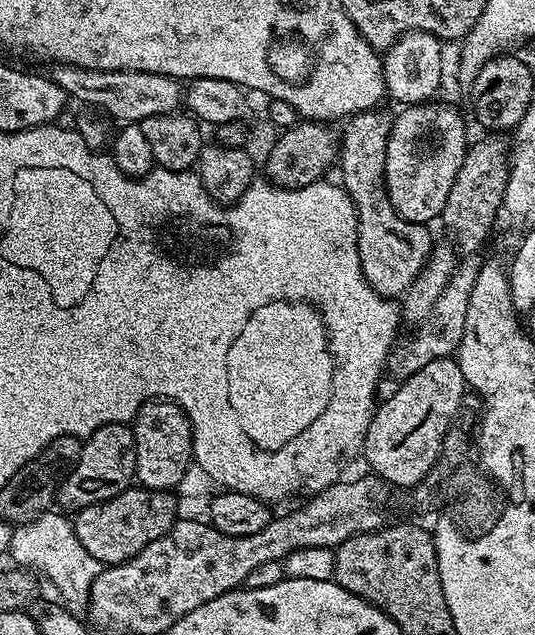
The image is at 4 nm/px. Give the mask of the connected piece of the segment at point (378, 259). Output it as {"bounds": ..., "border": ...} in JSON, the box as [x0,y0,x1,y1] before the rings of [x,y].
{"bounds":[339,109,435,300],"border":[[[381,109],[362,111],[344,124],[345,133],[343,131],[339,137],[339,183],[357,210],[357,248],[363,277],[377,295],[396,300],[404,295],[411,281],[419,277],[433,248],[435,236],[426,224],[407,221],[397,212],[395,205],[391,205],[385,184],[385,166],[393,119],[383,112]]]}

